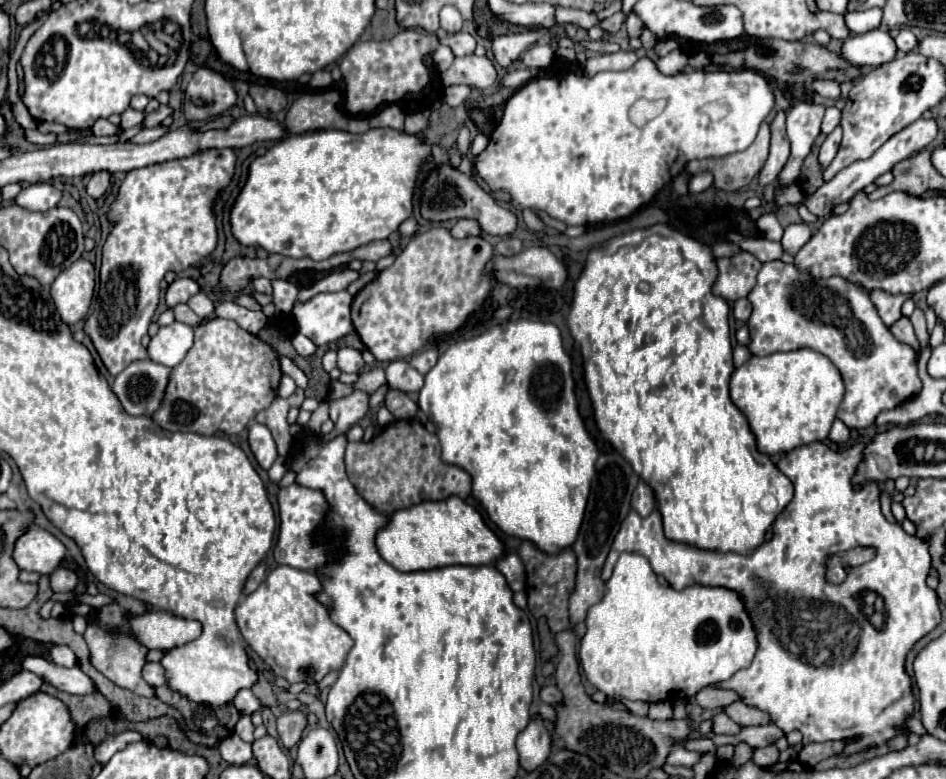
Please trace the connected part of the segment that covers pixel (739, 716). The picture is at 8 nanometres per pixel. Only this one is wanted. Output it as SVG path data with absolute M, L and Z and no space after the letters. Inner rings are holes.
M741 700L725 706L723 712L731 720L735 720L739 726L763 726L763 724L769 724L771 722L769 714L765 714L765 712L761 712L757 708L751 708L745 702L741 702Z

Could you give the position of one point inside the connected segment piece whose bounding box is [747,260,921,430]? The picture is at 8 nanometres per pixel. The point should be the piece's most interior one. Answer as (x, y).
(791, 310)

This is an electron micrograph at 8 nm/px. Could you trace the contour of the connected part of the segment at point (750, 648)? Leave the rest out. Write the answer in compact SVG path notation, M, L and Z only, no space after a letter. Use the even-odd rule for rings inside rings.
M639 554L619 556L613 576L605 584L605 596L599 604L591 606L585 624L587 632L579 642L578 657L587 680L607 696L625 700L673 702L691 698L697 690L727 680L737 670L747 668L757 650L755 632L751 630L751 620L743 614L739 594L705 586L689 586L677 592L667 584L659 584L647 558Z

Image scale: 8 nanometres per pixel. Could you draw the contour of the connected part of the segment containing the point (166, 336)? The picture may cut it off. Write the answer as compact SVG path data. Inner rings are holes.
M173 322L169 326L159 328L159 332L151 338L149 358L163 366L177 366L185 354L193 346L193 328L181 322Z

